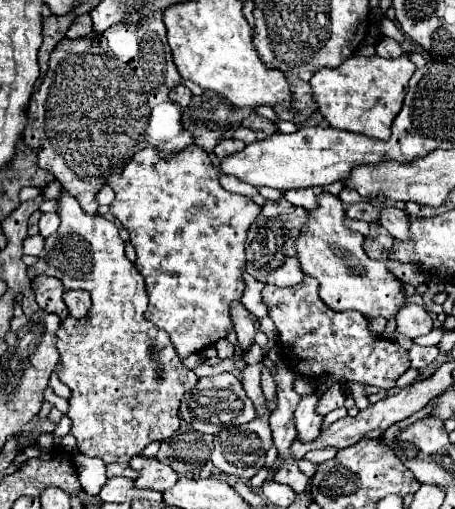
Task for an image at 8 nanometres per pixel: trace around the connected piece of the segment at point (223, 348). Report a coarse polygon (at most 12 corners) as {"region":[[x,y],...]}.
{"region":[[219,339],[215,349],[219,359],[231,359],[235,353],[227,339]]}

